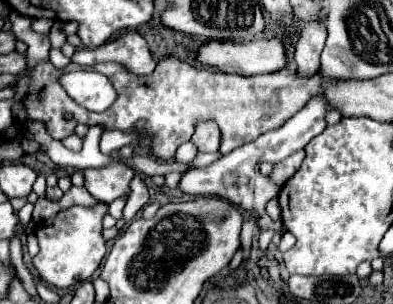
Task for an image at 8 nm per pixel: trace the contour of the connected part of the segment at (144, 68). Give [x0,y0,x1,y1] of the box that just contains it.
[73,31,155,75]

